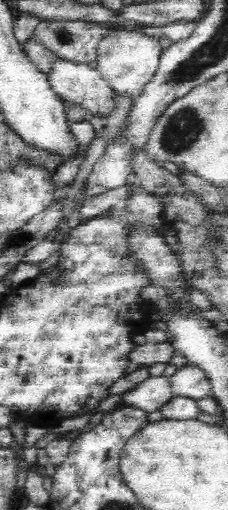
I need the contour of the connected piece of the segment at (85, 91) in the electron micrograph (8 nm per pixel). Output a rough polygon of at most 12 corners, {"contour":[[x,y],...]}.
{"contour":[[54,61],[55,95],[93,115],[114,110],[114,91],[96,68]]}

